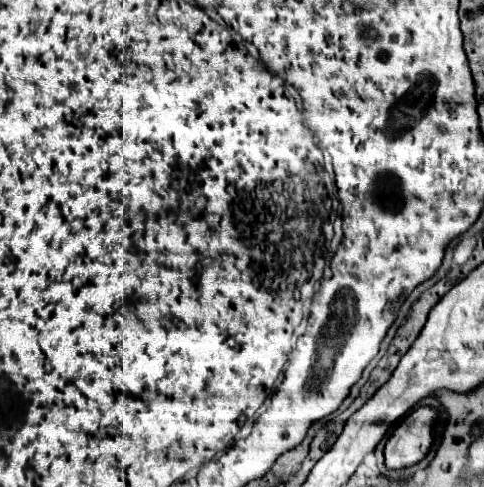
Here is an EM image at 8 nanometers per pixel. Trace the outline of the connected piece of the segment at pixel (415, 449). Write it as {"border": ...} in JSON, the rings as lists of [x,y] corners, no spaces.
{"border":[[[420,407],[406,415],[386,441],[386,465],[400,469],[418,463],[434,441],[434,425],[438,413],[430,407]]]}

